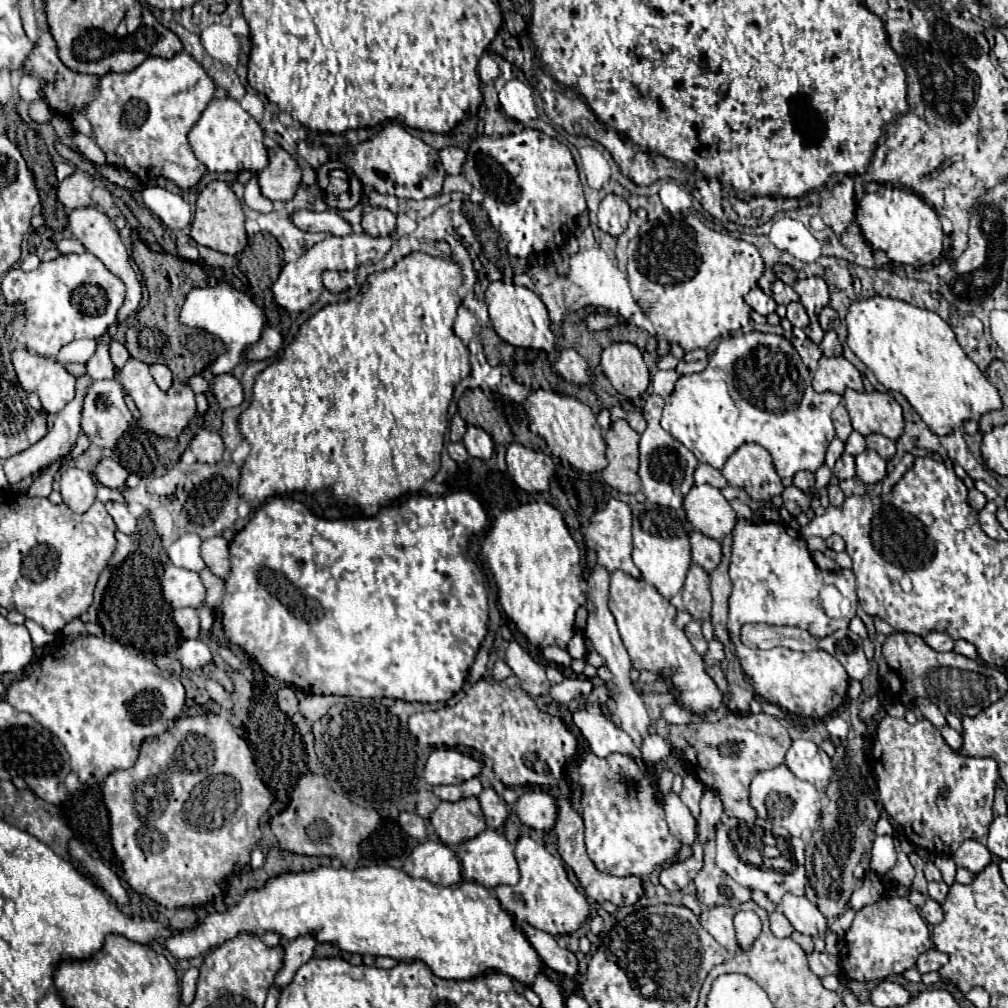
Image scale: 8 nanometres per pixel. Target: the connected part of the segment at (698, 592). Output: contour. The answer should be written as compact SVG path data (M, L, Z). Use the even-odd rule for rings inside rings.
M691 565L683 589L675 597L671 597L671 603L679 611L689 611L693 615L693 619L697 619L697 621L709 619L709 615L711 615L709 587L711 587L709 573L703 573L703 569L699 569L699 565Z

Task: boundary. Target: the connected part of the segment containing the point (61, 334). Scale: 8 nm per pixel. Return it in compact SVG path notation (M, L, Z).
M83 253L83 255L59 255L53 261L41 261L39 267L29 273L23 273L21 269L11 269L5 273L1 281L1 293L7 301L23 301L27 305L27 317L11 325L13 337L39 355L55 357L63 345L77 339L99 339L107 331L107 327L117 319L115 315L119 307L123 305L125 285L95 255Z

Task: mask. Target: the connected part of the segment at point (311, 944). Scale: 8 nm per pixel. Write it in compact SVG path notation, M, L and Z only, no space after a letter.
M297 937L295 941L291 941L285 949L283 967L279 969L273 985L279 989L287 987L293 981L297 969L313 957L313 949L315 949L315 941L311 941L311 937Z

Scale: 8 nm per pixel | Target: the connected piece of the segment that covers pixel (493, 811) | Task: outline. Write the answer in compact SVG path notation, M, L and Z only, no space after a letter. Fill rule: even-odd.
M483 789L477 799L479 799L481 809L485 813L487 827L501 831L507 821L507 803L493 789Z

